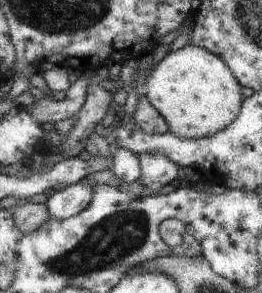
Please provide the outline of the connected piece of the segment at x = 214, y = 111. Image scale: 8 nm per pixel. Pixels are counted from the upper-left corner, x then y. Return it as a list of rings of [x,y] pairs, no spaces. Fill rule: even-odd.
[[[189,44],[179,50],[168,52],[165,58],[151,70],[146,85],[147,99],[168,121],[169,132],[185,140],[197,140],[220,133],[236,120],[240,114],[239,108],[243,108],[241,102],[244,100],[239,94],[241,86],[228,63],[220,55]]]

